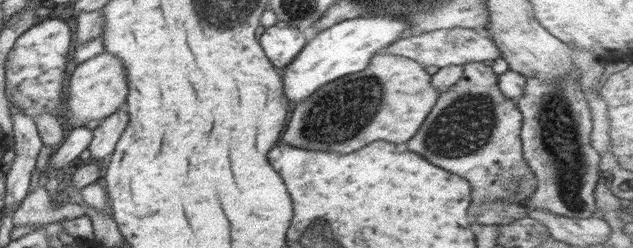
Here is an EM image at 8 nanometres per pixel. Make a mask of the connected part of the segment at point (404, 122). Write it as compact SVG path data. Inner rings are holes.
M378 53L361 73L336 80L293 105L291 121L281 135L287 145L339 153L353 153L353 149L361 147L337 145L367 145L379 139L404 146L418 132L441 95L433 88L432 75L425 71L425 66L397 55Z

